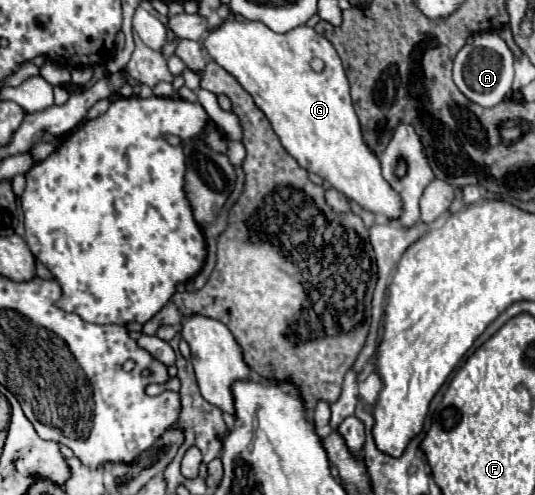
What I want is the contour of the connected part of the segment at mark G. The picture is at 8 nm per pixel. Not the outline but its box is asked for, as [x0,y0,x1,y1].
[202,20,402,220]

